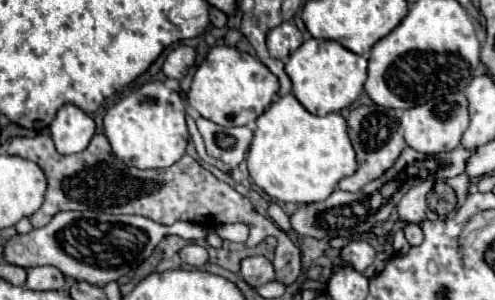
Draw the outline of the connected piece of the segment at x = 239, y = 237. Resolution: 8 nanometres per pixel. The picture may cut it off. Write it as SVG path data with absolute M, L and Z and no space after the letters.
M231 224L231 226L217 226L213 232L217 232L217 236L221 236L223 240L231 240L231 242L247 242L247 226L243 224Z

